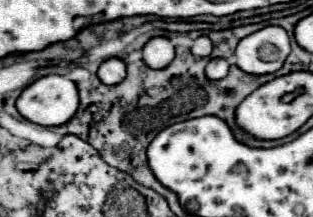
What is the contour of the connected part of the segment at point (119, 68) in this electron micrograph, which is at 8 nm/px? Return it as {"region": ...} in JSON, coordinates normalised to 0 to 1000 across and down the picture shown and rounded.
{"region":[[[348,267],[316,304],[310,350],[329,387],[380,387],[399,359],[399,286],[387,267]]]}

